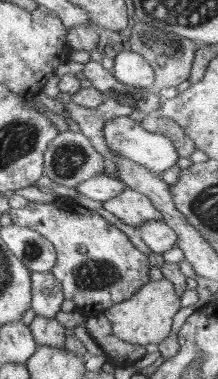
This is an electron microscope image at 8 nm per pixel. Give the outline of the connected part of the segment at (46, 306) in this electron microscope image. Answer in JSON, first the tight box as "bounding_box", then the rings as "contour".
{"bounding_box":[31,272,63,320],"contour":[[[31,272],[31,309],[42,318],[54,320],[63,301],[61,282],[48,272]]]}

